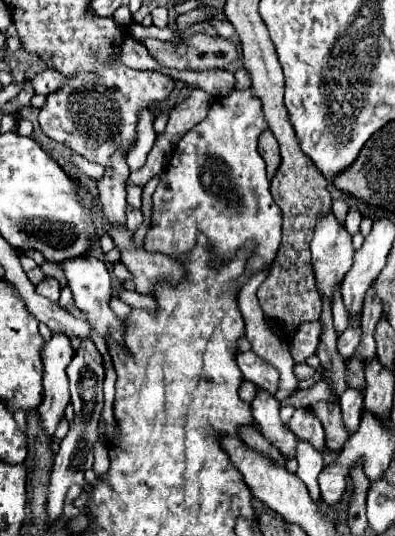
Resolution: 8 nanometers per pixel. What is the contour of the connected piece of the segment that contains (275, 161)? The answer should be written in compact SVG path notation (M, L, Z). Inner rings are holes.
M269 129L263 131L263 135L259 135L259 153L267 163L267 177L271 179L281 163L281 157L279 157L279 143Z

